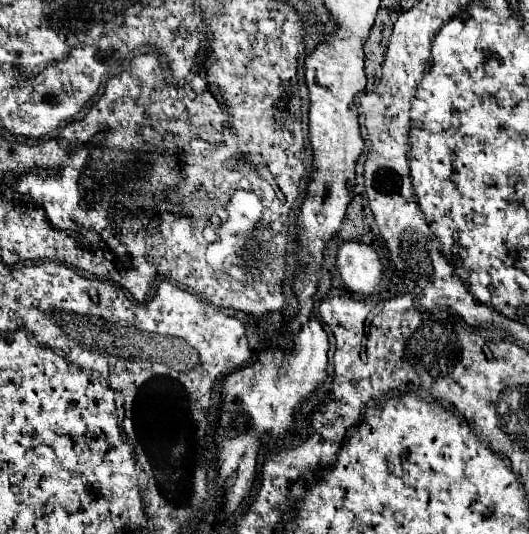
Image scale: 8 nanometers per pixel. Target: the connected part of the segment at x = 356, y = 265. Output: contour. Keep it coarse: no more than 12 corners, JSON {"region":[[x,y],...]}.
{"region":[[345,242],[337,270],[355,294],[383,290],[379,254]]}

